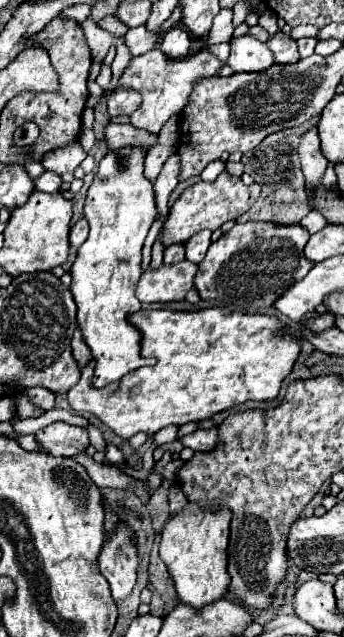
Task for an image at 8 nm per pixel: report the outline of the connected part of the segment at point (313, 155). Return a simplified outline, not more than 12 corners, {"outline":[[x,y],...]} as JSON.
{"outline":[[318,128],[300,138],[298,156],[306,190],[322,184],[328,160],[320,152]]}

